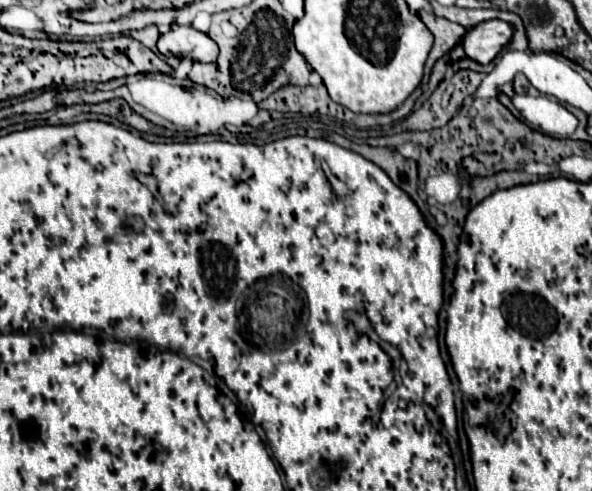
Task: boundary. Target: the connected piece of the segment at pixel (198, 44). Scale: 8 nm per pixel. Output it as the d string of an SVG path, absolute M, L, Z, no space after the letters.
M174 26L166 34L160 36L158 40L158 50L164 56L178 56L178 58L190 58L198 62L214 62L218 56L218 46L216 42L192 28L192 26Z

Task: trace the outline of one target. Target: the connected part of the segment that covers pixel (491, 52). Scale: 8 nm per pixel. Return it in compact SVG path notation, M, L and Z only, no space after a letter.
M486 20L480 22L478 26L470 28L464 34L462 48L464 54L478 62L478 64L488 64L496 58L496 54L506 46L512 38L512 26L502 20Z

